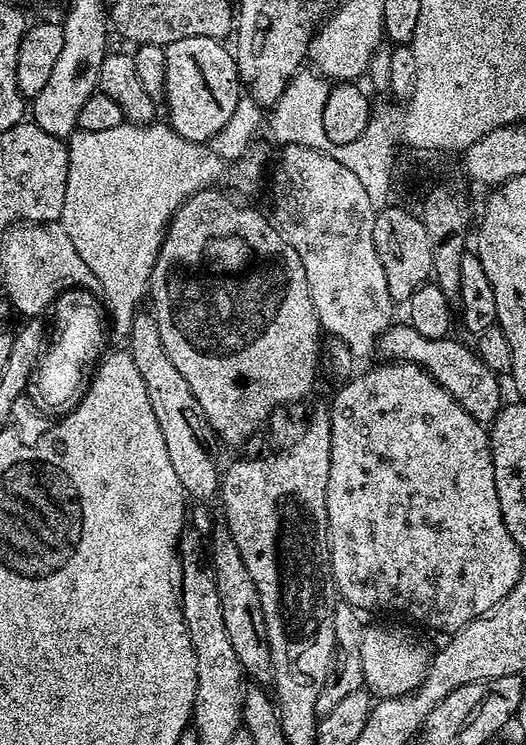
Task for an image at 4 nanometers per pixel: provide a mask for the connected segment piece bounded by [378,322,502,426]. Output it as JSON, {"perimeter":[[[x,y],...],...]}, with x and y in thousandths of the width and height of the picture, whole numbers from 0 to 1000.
{"perimeter":[[[747,432],[738,439],[719,458],[719,472],[732,485],[766,486],[772,489],[793,489],[804,494],[833,518],[840,518],[901,561],[909,568],[928,572],[941,564],[954,546],[951,537],[951,510],[952,506],[916,486],[916,481],[895,466],[890,467],[871,458],[859,456],[852,451],[840,454],[802,454],[795,443],[787,443],[774,432]]]}

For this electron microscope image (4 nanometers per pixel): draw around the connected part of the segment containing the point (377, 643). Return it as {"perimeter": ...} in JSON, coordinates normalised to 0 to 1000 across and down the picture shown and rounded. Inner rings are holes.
{"perimeter":[[[705,838],[688,856],[688,905],[698,928],[709,936],[770,934],[804,914],[817,895],[817,875],[776,843],[760,838]]]}

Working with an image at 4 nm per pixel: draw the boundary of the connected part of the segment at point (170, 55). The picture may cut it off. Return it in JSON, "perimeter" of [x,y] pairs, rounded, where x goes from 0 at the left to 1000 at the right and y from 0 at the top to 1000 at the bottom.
{"perimeter":[[[346,51],[346,56],[331,56],[321,59],[314,64],[312,71],[316,72],[316,110],[312,111],[312,132],[310,138],[319,140],[319,157],[316,157],[317,165],[325,168],[329,176],[346,185],[359,187],[361,191],[390,192],[397,191],[414,180],[418,174],[428,169],[430,164],[437,161],[437,156],[445,153],[445,145],[451,142],[456,132],[460,130],[460,114],[456,110],[456,101],[449,93],[449,78],[439,68],[433,70],[426,66],[428,60],[420,55],[409,54],[407,51]]]}

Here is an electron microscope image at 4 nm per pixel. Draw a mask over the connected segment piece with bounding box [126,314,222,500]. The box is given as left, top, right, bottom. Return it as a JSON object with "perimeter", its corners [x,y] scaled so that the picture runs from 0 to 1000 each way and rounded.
{"perimeter":[[[262,421],[253,427],[247,448],[240,454],[241,471],[251,474],[255,489],[262,491],[262,502],[270,502],[270,513],[278,513],[278,529],[285,529],[285,546],[293,549],[293,561],[300,561],[300,573],[308,576],[308,588],[316,592],[316,604],[323,608],[323,620],[331,624],[331,636],[338,636],[338,647],[346,647],[352,662],[373,671],[395,671],[418,658],[420,630],[411,630],[411,612],[403,608],[407,581],[392,556],[384,556],[384,545],[376,545],[376,534],[369,534],[369,523],[361,523],[354,507],[338,502],[338,491],[323,486],[323,475],[316,475],[316,464],[308,464],[308,448],[300,448],[300,432],[295,423]]]}

